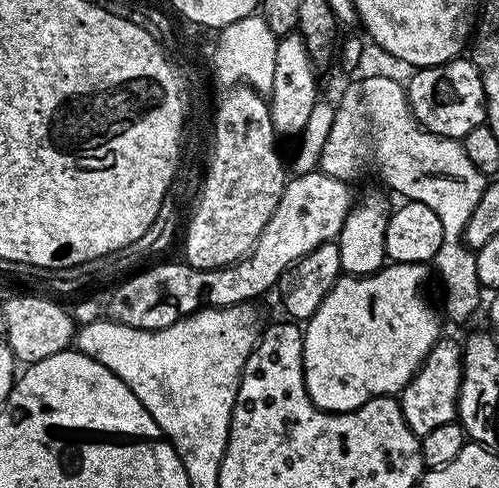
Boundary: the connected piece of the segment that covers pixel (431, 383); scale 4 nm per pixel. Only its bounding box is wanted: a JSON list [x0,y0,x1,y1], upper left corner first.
[397,337,463,436]

